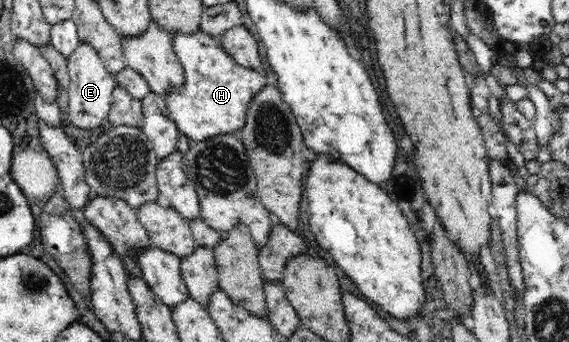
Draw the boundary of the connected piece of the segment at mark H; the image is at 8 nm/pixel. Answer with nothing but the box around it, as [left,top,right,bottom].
[164,28,267,143]

